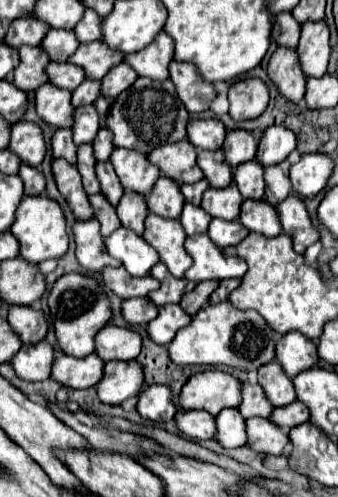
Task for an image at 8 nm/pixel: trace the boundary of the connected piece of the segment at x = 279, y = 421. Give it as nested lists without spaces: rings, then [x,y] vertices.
[[[295,400],[295,402],[287,404],[287,406],[273,408],[269,420],[275,426],[279,426],[281,430],[291,430],[293,426],[299,426],[299,424],[303,424],[303,422],[309,420],[309,410],[299,400]]]

